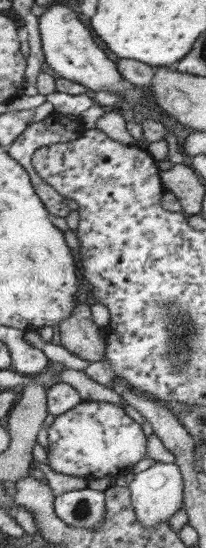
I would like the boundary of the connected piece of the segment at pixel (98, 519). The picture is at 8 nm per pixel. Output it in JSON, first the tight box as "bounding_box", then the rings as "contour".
{"bounding_box":[55,490,106,530],"contour":[[[72,490],[56,497],[55,511],[72,528],[98,530],[106,524],[106,492]]]}

